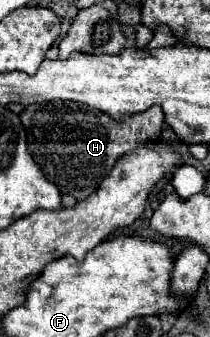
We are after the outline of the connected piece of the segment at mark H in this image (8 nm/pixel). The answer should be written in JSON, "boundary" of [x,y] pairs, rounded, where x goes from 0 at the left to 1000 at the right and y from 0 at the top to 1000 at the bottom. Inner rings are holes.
{"boundary":[[[210,303],[210,309],[143,309],[95,338],[105,368],[133,398],[133,445],[219,516],[219,528],[276,552],[295,576],[333,576],[362,593],[410,593],[429,576],[457,570],[476,540],[524,516],[533,493],[600,457],[638,451],[657,433],[762,415],[781,338],[762,315],[733,315],[695,326],[686,338],[648,338],[629,350],[600,350],[590,362],[543,362],[524,344],[505,344],[476,326],[448,326],[400,309],[343,309],[343,303]]]}

